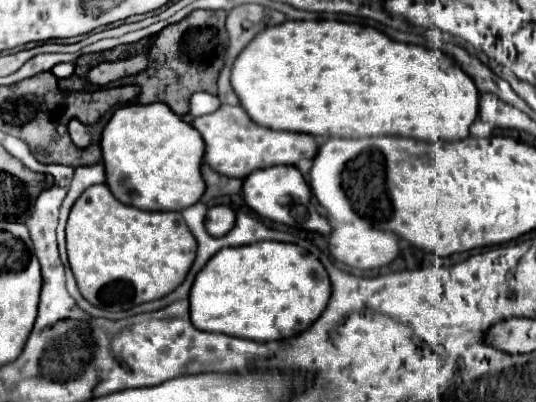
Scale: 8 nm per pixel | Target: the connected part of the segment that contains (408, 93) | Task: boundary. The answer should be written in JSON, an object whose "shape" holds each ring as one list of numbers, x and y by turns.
{"shape":[[288,20,280,26,266,28,236,58,232,88,250,118,266,128,342,138,380,134,400,134,432,142,468,138,470,126,478,118,480,102,474,80,444,52,390,40,372,26,336,20]]}

